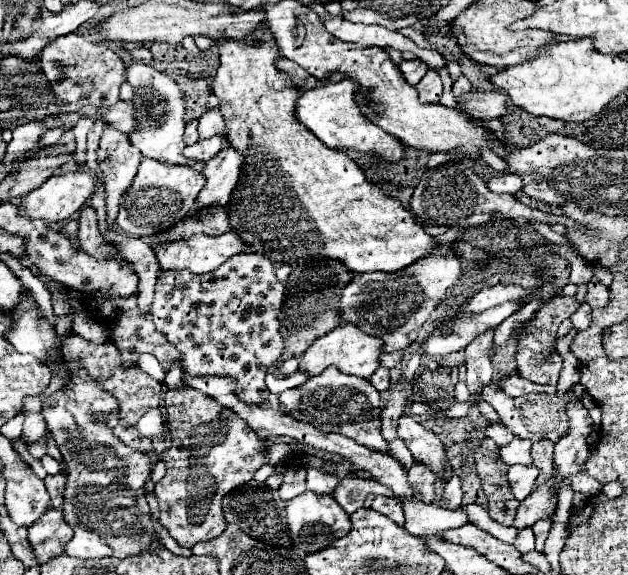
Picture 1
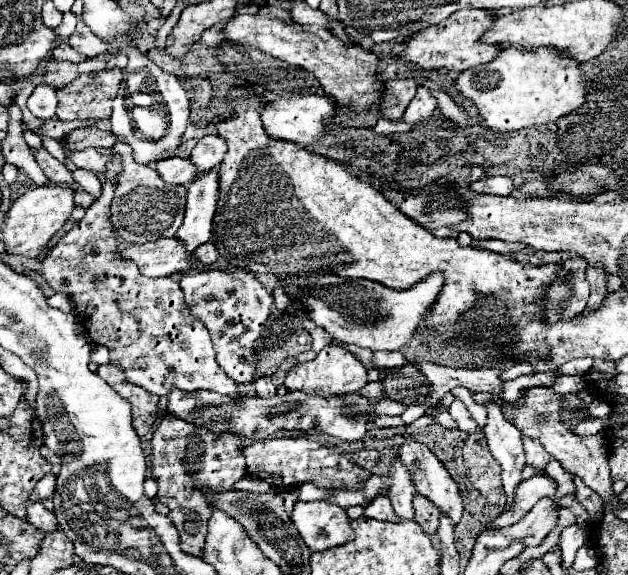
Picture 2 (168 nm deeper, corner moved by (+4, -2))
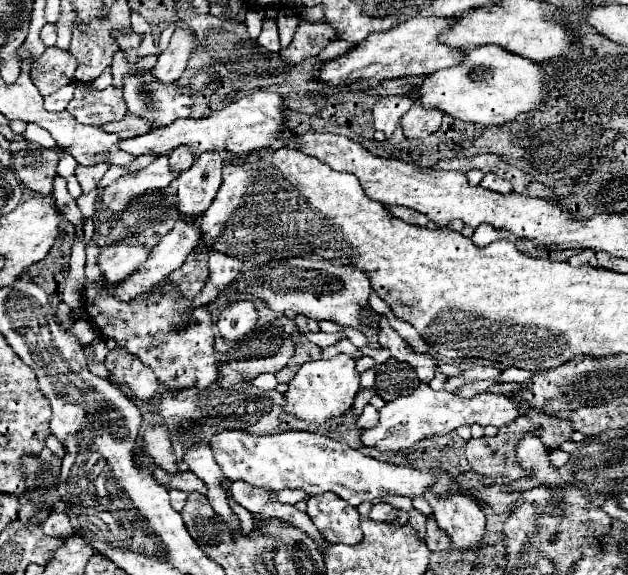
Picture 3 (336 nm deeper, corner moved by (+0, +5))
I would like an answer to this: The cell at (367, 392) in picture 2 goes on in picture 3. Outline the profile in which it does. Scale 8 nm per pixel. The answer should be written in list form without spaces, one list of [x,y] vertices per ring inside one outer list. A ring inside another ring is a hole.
[[[370,387],[370,389],[362,389],[358,395],[356,395],[356,401],[354,401],[354,415],[360,415],[362,413],[362,407],[376,395],[376,389]]]

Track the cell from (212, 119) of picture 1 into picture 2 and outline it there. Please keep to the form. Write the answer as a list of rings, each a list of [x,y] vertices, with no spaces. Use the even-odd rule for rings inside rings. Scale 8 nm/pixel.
[[[204,136],[192,150],[190,162],[196,166],[196,176],[202,176],[216,168],[226,154],[226,142],[218,136]]]

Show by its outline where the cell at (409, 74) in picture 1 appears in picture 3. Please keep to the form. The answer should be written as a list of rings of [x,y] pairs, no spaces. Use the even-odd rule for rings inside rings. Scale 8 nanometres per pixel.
[[[398,95],[398,97],[378,97],[372,115],[374,115],[374,127],[386,133],[386,139],[390,143],[400,143],[404,139],[400,119],[402,115],[412,107],[410,95]]]

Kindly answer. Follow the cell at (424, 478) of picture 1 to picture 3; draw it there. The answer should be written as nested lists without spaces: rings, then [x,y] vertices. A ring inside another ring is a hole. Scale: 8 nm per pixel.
[[[430,515],[426,519],[426,537],[424,537],[426,545],[430,547],[430,551],[444,551],[448,549],[452,543],[450,543],[450,537],[446,535],[446,531],[442,531],[436,523],[436,519]]]

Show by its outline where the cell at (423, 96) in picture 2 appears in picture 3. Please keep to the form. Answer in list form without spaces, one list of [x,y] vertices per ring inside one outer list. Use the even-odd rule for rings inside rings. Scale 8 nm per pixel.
[[[416,99],[412,109],[402,117],[402,129],[406,137],[424,139],[440,127],[440,121],[442,121],[442,111],[424,109],[422,103]]]

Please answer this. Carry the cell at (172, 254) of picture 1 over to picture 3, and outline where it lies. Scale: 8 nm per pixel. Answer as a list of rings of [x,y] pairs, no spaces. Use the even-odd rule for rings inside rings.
[[[110,245],[104,247],[98,263],[102,277],[108,283],[120,283],[130,277],[146,259],[150,257],[150,247],[144,245]]]

